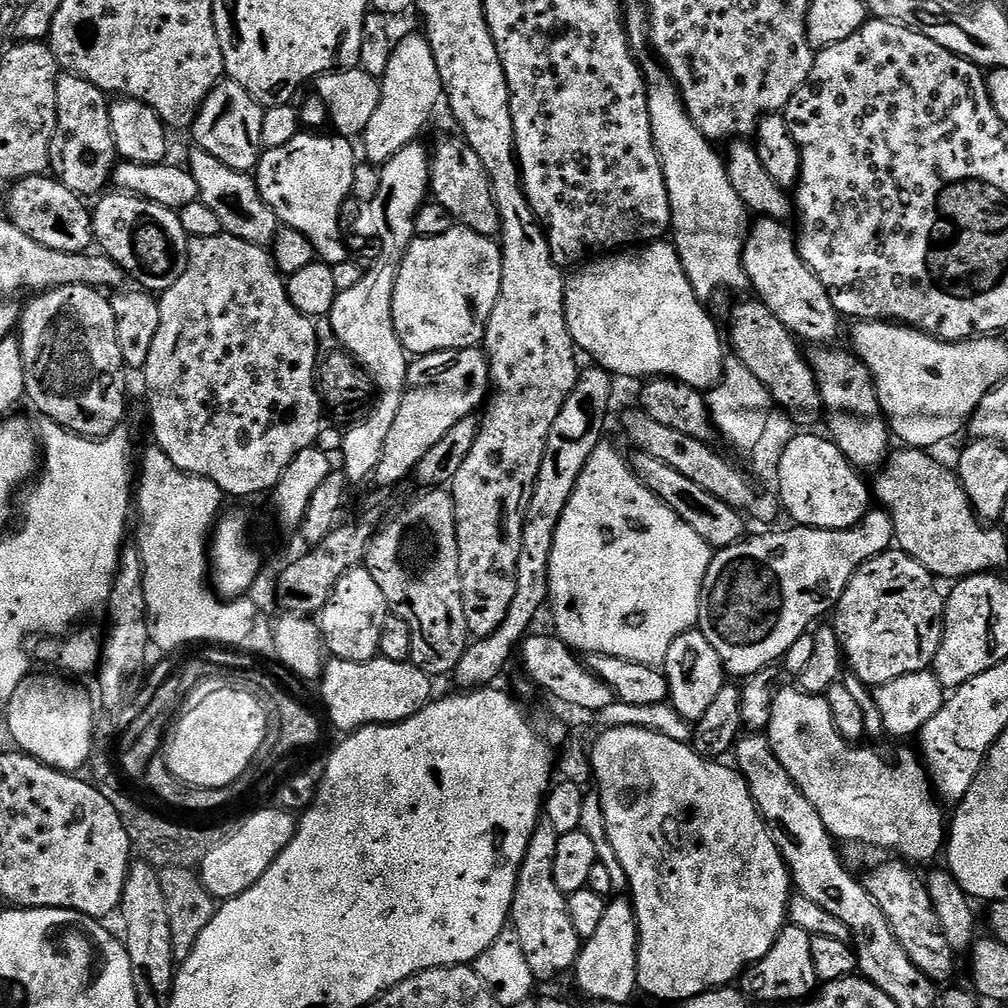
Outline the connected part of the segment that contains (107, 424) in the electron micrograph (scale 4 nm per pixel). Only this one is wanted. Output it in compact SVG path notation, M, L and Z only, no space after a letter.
M71 284L61 288L49 288L41 291L27 305L23 305L18 321L18 339L22 350L22 366L24 367L24 391L27 403L32 403L41 413L41 417L53 420L55 424L61 424L67 432L73 432L79 436L86 436L89 440L98 440L110 435L125 423L124 421L124 395L128 392L128 380L122 350L118 350L118 326L114 322L114 310L112 301L101 289Z

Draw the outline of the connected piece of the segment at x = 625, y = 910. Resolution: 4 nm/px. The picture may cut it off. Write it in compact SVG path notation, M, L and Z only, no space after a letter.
M609 899L606 903L606 914L595 934L583 941L580 956L576 960L574 977L576 984L585 993L587 999L594 1001L614 1002L618 1006L637 995L636 982L636 949L640 942L640 931L636 929L636 911L632 909L631 899Z

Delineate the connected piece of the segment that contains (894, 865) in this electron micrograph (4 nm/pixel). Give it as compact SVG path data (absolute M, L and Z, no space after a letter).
M892 858L889 864L880 864L868 877L863 877L862 883L882 914L886 914L886 922L890 922L902 950L910 954L910 962L914 962L914 966L918 966L918 970L922 970L922 974L926 974L931 980L943 982L955 974L958 956L946 942L942 924L925 888L925 881L915 871L919 872L903 859Z

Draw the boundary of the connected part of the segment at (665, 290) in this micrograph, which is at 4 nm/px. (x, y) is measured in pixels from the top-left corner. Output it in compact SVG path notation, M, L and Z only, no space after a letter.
M653 242L635 250L604 254L573 272L576 273L564 281L566 322L577 349L581 353L589 352L599 367L616 378L671 378L701 390L711 390L719 384L724 374L726 344L721 329L720 332L716 329L711 314L704 309L707 307L694 294L672 243Z

